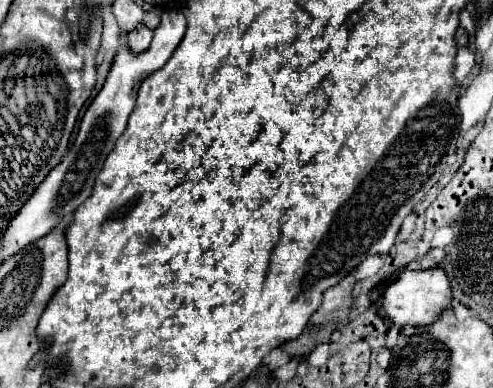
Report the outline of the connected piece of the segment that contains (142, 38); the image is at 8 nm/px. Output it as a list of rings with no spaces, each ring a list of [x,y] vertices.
[[[137,28],[135,32],[127,34],[127,46],[129,46],[131,52],[139,54],[139,52],[145,52],[149,48],[151,38],[153,38],[153,30],[149,30],[149,28]]]

